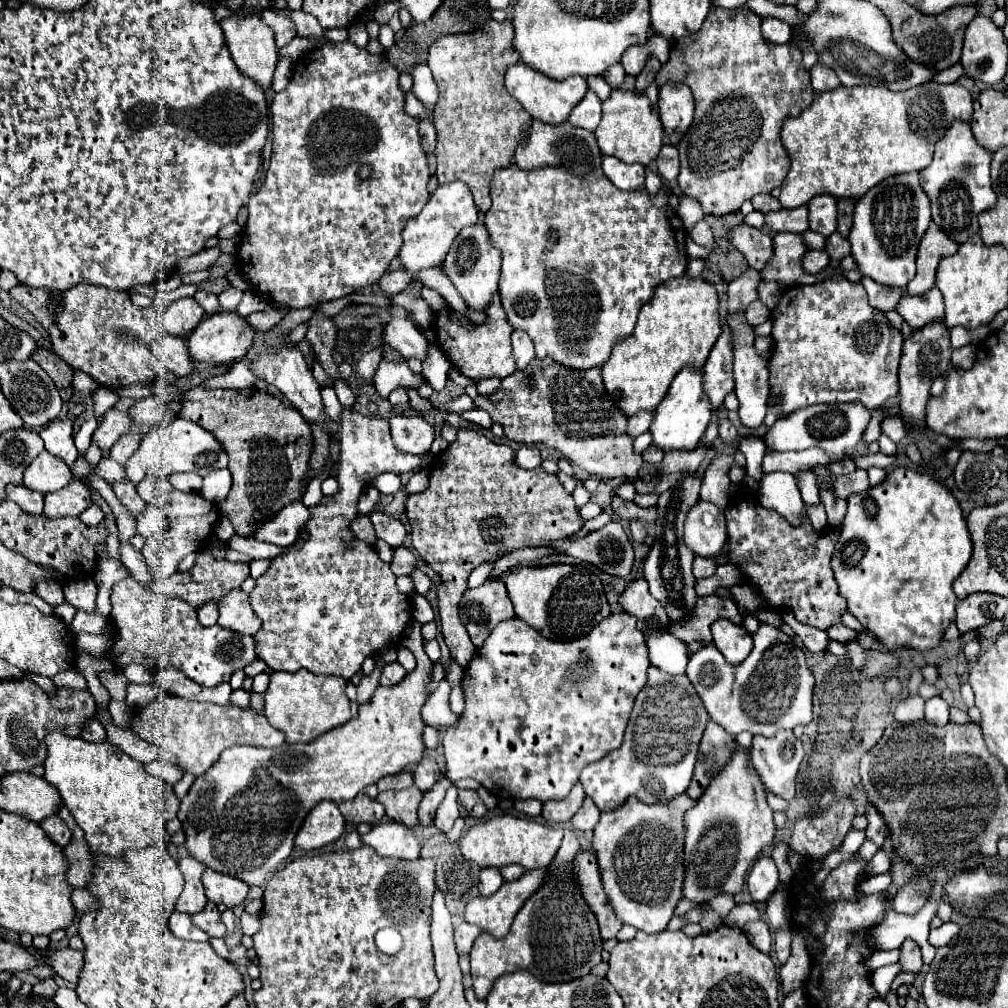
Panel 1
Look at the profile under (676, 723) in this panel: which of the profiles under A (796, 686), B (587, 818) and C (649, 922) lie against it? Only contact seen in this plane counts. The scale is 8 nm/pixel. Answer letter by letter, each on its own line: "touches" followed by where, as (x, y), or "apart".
A: touches (697, 694)
B: touches (594, 803)
C: touches (643, 802)

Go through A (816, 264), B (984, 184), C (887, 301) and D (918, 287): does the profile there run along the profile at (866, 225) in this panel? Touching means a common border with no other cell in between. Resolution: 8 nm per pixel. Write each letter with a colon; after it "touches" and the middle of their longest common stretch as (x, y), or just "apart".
A: apart
B: touches (927, 196)
C: touches (882, 283)
D: touches (916, 255)

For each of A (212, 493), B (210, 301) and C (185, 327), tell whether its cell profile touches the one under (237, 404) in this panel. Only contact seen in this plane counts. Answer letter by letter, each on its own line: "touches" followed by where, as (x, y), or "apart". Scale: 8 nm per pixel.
A: touches (231, 485)
B: apart
C: apart

